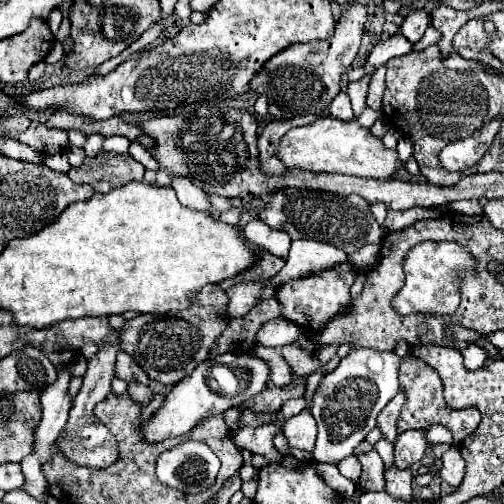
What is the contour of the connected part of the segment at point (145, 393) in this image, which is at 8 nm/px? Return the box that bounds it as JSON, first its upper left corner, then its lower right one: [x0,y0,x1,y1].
[128,382,152,404]

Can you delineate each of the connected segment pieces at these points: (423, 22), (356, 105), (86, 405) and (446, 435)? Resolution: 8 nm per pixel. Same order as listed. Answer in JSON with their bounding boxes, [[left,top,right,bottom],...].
[[400,10,430,44],[348,76,370,116],[60,344,120,468],[426,426,452,444]]

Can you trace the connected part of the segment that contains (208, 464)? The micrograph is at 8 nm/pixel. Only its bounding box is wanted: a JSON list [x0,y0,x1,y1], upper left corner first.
[156,442,220,494]

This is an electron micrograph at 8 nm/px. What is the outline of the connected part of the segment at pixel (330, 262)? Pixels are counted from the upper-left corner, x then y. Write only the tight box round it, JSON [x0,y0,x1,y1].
[260,240,346,300]

